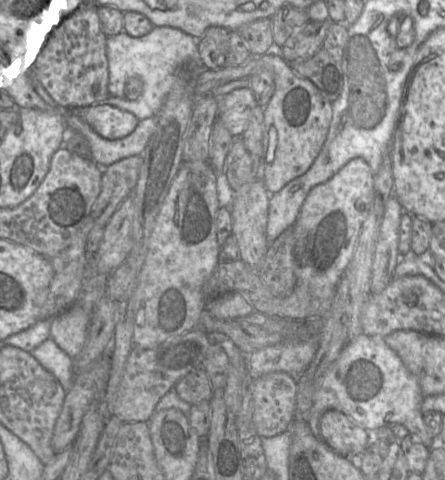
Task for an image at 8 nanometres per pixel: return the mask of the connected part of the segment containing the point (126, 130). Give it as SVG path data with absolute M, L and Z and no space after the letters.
M104 103L71 109L97 134L109 140L116 140L129 135L139 122L132 113Z

